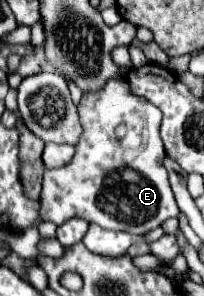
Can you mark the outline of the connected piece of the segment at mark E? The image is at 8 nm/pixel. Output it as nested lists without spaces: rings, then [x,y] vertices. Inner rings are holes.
[[[109,79],[101,89],[93,93],[83,93],[77,105],[77,113],[83,133],[75,145],[73,159],[69,161],[69,165],[45,169],[43,173],[43,189],[39,197],[41,219],[49,219],[55,225],[61,225],[69,217],[81,217],[87,223],[97,223],[103,229],[143,235],[159,227],[165,219],[177,217],[179,207],[175,203],[175,195],[169,187],[167,171],[163,167],[165,149],[159,135],[161,111],[143,97],[129,93],[129,85],[125,79]]]

